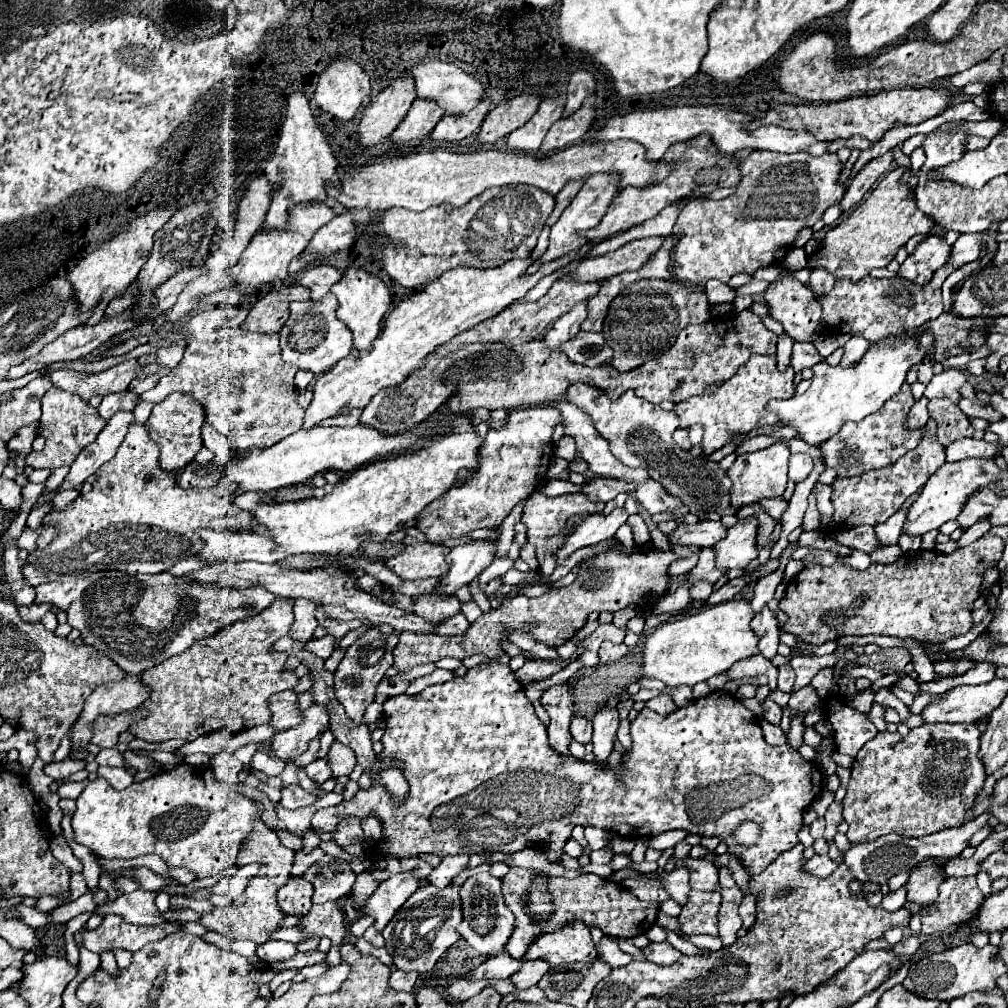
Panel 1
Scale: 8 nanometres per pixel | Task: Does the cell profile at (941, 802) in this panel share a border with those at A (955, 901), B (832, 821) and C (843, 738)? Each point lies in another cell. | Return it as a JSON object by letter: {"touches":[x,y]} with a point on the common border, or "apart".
{"A":"apart","B":{"touches":[842,809]},"C":{"touches":[865,743]}}

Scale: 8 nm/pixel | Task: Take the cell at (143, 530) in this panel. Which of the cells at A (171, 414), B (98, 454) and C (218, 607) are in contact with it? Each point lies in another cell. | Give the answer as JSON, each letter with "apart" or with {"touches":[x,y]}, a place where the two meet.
{"A":{"touches":[159,451]},"B":{"touches":[117,449]},"C":{"touches":[100,570]}}

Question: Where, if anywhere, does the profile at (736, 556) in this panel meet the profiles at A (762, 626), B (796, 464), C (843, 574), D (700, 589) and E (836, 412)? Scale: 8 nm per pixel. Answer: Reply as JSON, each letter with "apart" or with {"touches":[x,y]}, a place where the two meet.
{"A":"apart","B":"apart","C":"apart","D":"apart","E":"apart"}

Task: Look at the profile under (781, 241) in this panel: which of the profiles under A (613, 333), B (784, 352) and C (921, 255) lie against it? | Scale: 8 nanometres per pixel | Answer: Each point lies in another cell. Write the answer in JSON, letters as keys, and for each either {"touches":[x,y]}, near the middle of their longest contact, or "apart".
{"A":{"touches":[684,283]},"B":"apart","C":"apart"}

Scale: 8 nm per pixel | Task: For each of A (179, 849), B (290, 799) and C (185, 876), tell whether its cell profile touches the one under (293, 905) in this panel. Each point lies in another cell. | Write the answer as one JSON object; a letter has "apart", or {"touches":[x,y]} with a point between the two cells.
{"A":"apart","B":"apart","C":"apart"}

